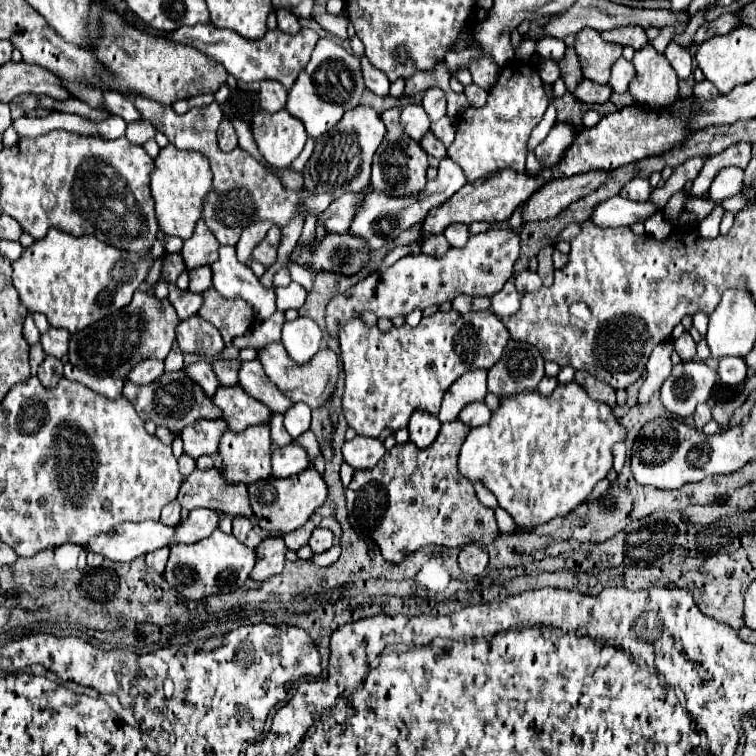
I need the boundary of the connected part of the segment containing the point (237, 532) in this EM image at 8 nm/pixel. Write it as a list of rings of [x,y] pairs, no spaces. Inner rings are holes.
[[[235,517],[235,519],[233,519],[233,535],[235,535],[237,539],[245,541],[251,529],[253,529],[253,523],[251,523],[249,519],[243,519],[243,517]]]

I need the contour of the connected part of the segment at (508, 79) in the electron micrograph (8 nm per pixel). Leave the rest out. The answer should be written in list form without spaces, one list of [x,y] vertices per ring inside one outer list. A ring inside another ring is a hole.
[[[511,61],[501,69],[501,75],[495,83],[495,87],[489,91],[487,103],[479,109],[469,107],[457,117],[457,133],[455,141],[447,149],[447,155],[463,169],[467,183],[475,183],[479,179],[489,177],[495,171],[501,169],[513,169],[513,171],[525,171],[525,159],[527,159],[527,141],[531,137],[531,131],[539,125],[547,109],[547,97],[543,91],[543,81],[537,73],[537,69],[531,69],[529,63],[523,61]]]

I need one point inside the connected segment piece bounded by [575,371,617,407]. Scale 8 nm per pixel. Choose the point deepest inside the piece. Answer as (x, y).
(597, 390)

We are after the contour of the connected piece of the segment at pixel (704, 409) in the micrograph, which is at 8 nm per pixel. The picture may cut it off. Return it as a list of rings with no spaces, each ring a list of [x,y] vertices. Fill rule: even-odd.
[[[701,403],[701,405],[695,409],[693,419],[695,419],[695,427],[697,427],[697,431],[701,431],[701,429],[711,421],[711,407],[709,407],[707,403]]]

